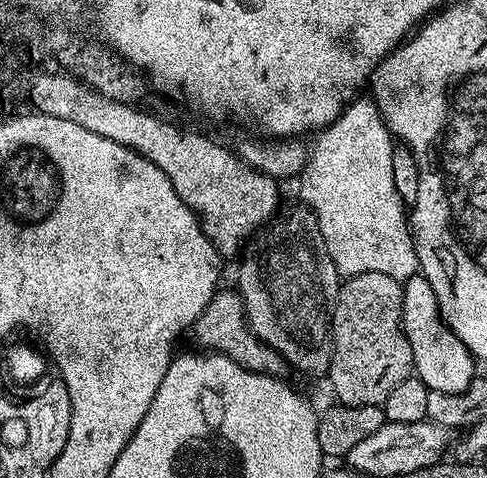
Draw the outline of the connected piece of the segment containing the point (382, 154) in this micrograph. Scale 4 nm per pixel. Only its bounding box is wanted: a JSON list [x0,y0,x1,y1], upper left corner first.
[299,99,418,283]

